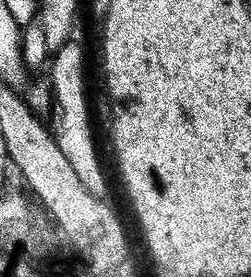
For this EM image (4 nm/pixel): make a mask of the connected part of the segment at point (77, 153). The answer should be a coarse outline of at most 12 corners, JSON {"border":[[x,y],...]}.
{"border":[[85,51],[55,52],[48,82],[57,144],[79,181],[104,196],[89,128]]}

